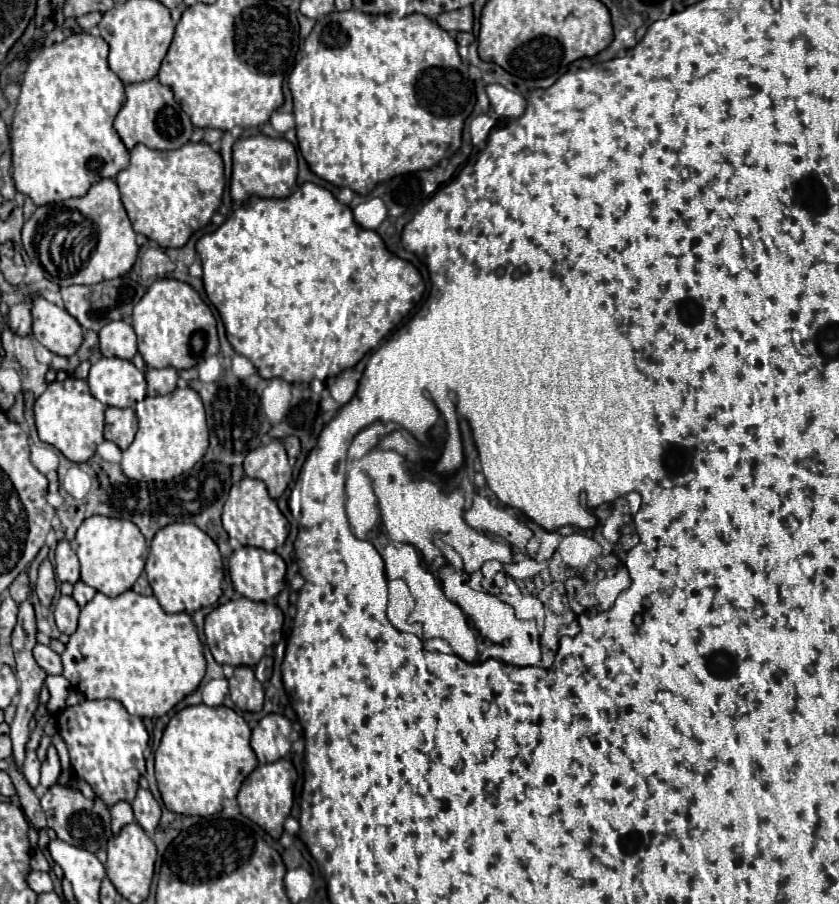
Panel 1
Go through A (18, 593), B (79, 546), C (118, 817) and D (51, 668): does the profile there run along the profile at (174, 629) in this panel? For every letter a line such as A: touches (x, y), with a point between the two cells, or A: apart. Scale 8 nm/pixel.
A: apart
B: touches (113, 596)
C: apart
D: touches (61, 664)

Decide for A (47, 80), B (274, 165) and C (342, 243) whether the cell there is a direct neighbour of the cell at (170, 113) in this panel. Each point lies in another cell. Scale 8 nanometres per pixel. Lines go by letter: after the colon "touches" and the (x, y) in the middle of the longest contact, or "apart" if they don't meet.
A: touches (115, 117)
B: apart
C: apart

